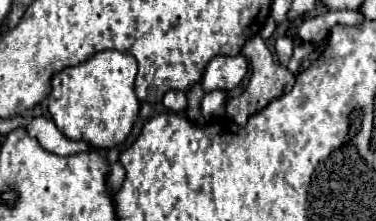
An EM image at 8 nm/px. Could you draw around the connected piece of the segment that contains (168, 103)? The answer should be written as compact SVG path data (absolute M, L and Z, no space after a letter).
M169 90L163 98L163 104L165 104L165 108L169 108L173 112L183 112L187 108L187 96L179 90Z

